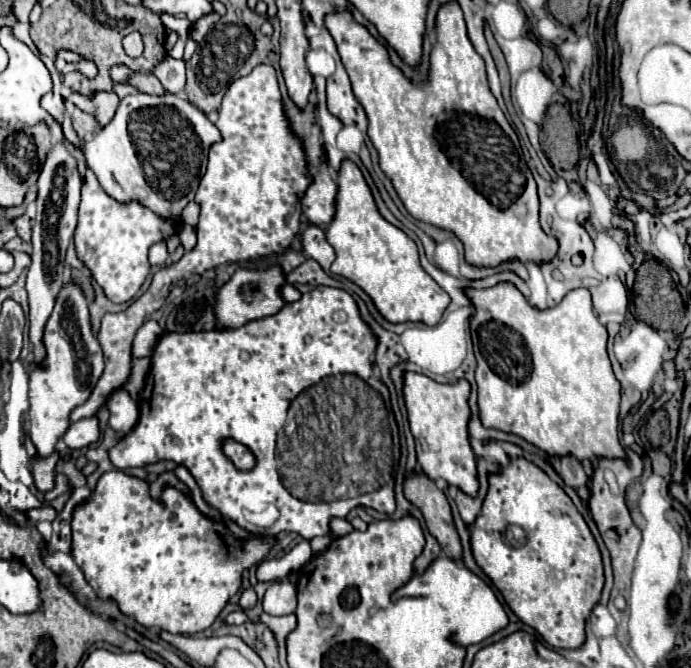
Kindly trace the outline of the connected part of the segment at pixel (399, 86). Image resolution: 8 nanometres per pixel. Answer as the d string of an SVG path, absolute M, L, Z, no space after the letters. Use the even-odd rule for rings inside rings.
M451 1L439 9L437 43L431 51L429 83L421 87L411 85L409 79L405 79L403 73L391 65L387 49L375 37L371 37L363 25L355 23L347 11L325 17L325 27L335 39L343 67L351 79L353 95L361 103L369 119L367 135L379 153L379 165L391 179L405 209L415 219L453 233L463 243L465 261L469 265L499 267L501 263L513 259L519 259L521 263L549 263L559 251L559 241L555 237L549 237L539 225L539 195L535 179L523 161L517 133L513 131L503 111L499 109L497 99L489 91L483 57L467 39L467 27L463 23L461 7Z

